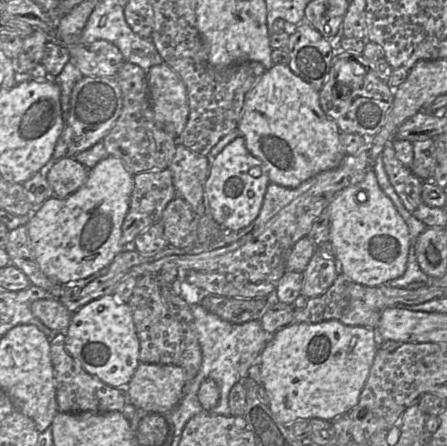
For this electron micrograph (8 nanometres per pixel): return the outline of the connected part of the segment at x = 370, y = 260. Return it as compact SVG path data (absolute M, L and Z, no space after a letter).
M368 157L368 170L366 172L364 179L355 185L342 189L334 196L334 198L331 200L329 205L326 207L326 210L329 213L329 219L331 223L329 241L331 242L334 248L336 260L340 263L341 273L348 276L352 281L365 286L384 285L386 282L402 276L406 270L407 257L410 246L410 236L409 236L407 224L405 223L399 212L397 211L391 199L379 187L374 171L374 164L375 162L372 162L371 165L369 165L369 157Z

